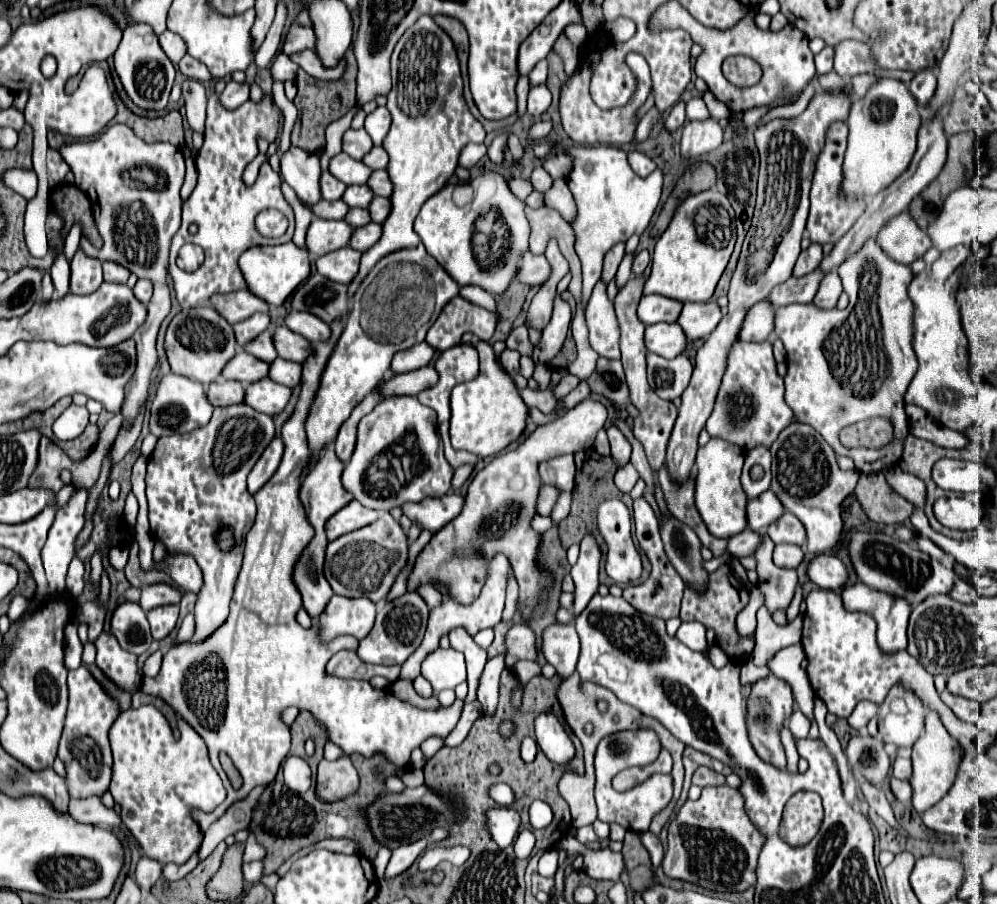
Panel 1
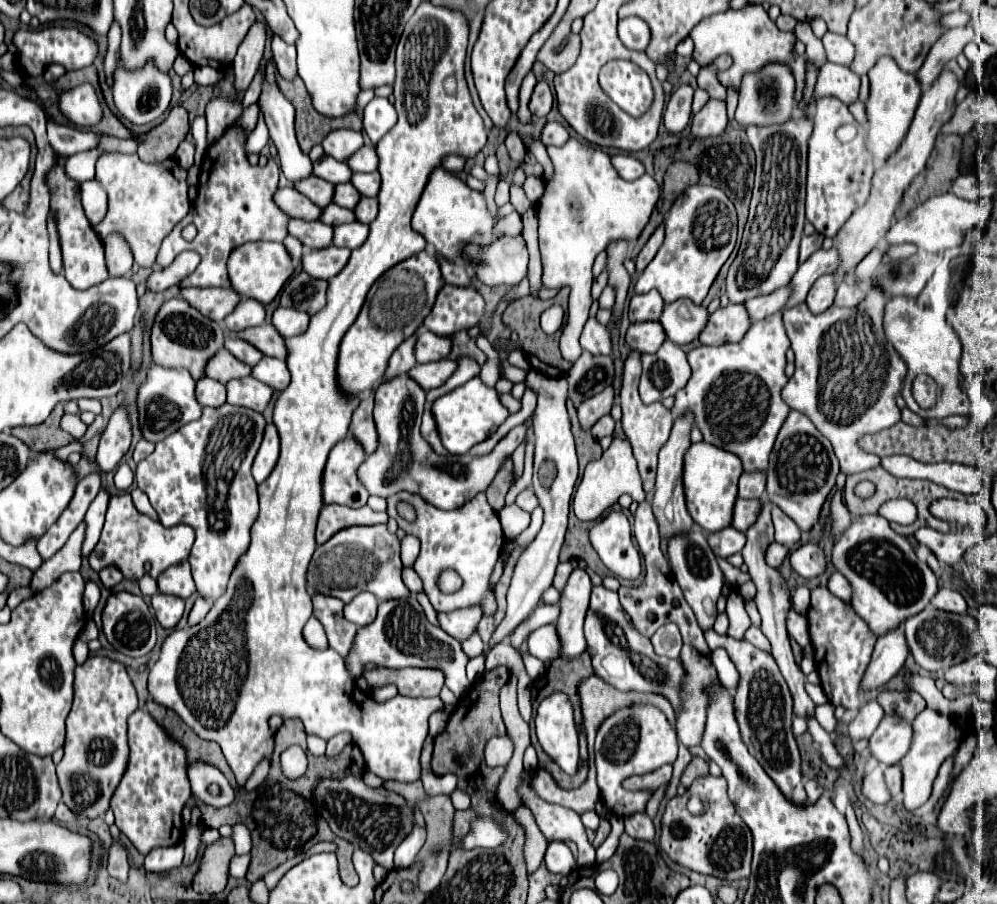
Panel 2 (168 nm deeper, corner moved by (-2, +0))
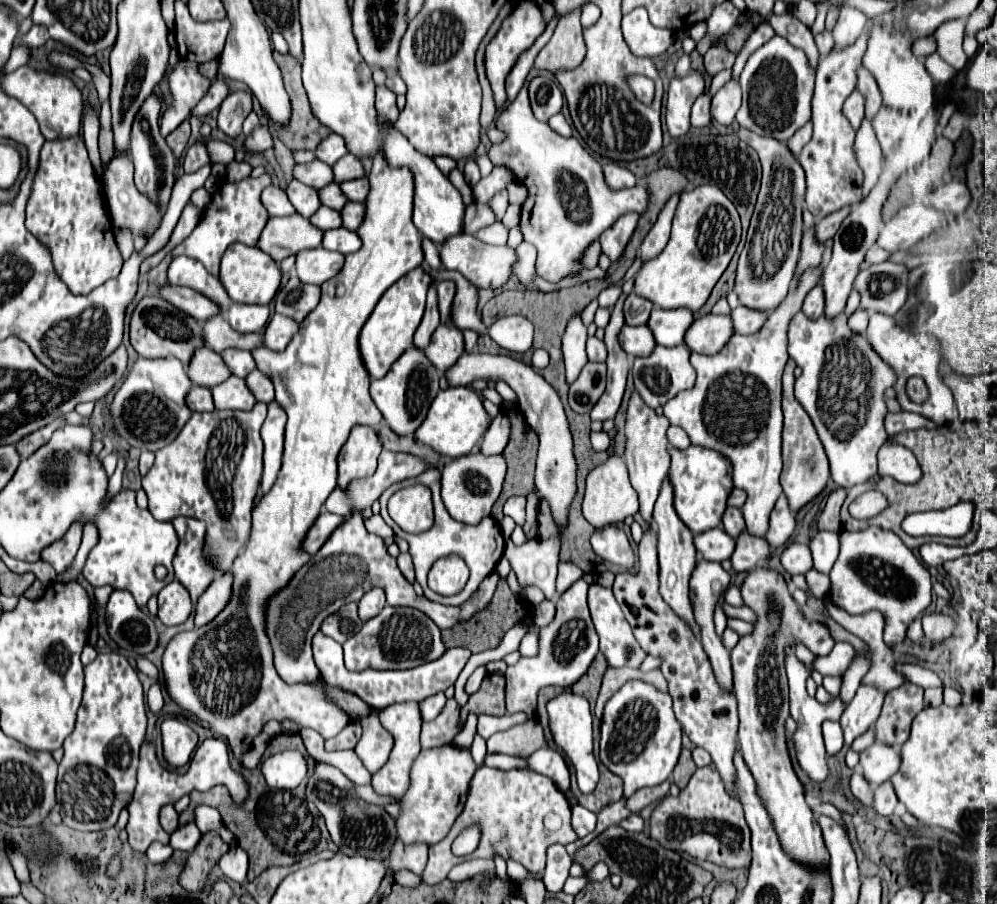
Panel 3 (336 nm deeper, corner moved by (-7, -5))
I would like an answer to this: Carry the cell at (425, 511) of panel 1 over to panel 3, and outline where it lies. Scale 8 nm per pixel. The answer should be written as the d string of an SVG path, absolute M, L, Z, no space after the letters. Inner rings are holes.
M438 468L426 470L424 474L420 474L420 476L416 476L416 478L408 478L408 480L402 480L402 482L398 482L398 484L392 484L392 486L386 488L386 490L382 492L382 496L380 496L380 514L382 514L384 522L394 530L394 534L396 534L398 538L404 538L404 540L410 544L410 556L412 556L412 560L414 560L416 580L418 580L420 586L424 588L424 596L430 598L432 602L438 602L438 604L460 606L460 604L464 604L464 602L474 594L474 590L478 590L480 582L496 568L496 564L498 564L500 558L504 556L504 536L502 536L502 530L500 530L500 526L498 526L498 522L496 522L494 518L482 518L482 522L480 522L478 526L466 526L466 524L454 522L454 518L450 518L448 510L446 510L444 504L442 504L438 486L440 486L440 470L438 470ZM416 484L428 486L430 492L432 492L432 502L434 502L434 526L432 526L430 530L418 534L418 536L416 536L416 534L402 532L400 526L390 518L388 508L386 508L386 502L388 502L388 498L390 498L394 492L398 492L398 490L402 490L402 488L406 488L406 486L416 486ZM450 554L456 554L456 556L460 556L460 558L466 562L466 566L470 568L470 578L468 578L466 588L464 588L460 594L456 594L456 596L440 596L440 594L436 594L436 592L432 592L432 590L428 588L428 584L426 584L426 574L428 574L428 570L432 568L432 564L436 562L436 558L444 558L444 556L450 556Z

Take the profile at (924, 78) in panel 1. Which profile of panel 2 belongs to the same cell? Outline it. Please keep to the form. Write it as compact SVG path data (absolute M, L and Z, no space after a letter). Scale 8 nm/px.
M969 23L965 27L955 27L955 29L947 29L939 39L937 43L931 47L923 67L917 71L917 79L923 83L923 85L929 85L937 79L937 75L941 73L943 65L951 59L955 59L963 47L973 41L977 37L975 33L975 27Z

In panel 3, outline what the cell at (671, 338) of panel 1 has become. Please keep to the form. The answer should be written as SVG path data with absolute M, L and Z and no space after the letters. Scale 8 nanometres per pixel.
M624 326L620 336L620 346L626 350L626 354L632 354L632 356L650 356L656 348L656 342L654 342L654 336L650 334L650 328L648 326Z

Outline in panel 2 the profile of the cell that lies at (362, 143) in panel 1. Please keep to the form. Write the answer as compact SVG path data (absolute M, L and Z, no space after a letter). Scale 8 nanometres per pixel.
M339 129L329 133L323 141L323 151L325 155L337 159L337 161L345 161L351 153L355 153L359 147L363 147L363 135L361 131L351 131L351 129Z

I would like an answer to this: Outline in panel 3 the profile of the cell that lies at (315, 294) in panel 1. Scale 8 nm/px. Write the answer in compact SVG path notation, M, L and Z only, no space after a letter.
M290 276L290 280L278 290L276 298L276 312L290 316L298 322L302 322L306 318L306 314L310 314L318 302L320 302L320 286L310 286L300 282L298 276Z

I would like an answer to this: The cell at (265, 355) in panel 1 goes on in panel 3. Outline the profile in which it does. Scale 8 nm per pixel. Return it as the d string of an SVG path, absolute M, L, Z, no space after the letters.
M228 348L228 350L222 352L222 358L224 358L226 366L230 368L230 372L234 376L240 376L240 378L246 378L246 374L250 374L256 368L252 352L248 352L248 350Z

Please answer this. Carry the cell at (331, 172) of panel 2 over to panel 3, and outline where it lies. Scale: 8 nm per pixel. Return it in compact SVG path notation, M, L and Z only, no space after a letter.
M314 160L310 164L298 164L294 168L294 178L300 180L302 184L306 184L306 186L312 186L312 188L320 190L326 184L332 184L334 182L334 172L324 162Z

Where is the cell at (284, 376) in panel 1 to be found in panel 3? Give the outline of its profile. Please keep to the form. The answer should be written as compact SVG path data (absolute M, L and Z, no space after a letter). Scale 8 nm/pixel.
M252 370L246 376L246 384L250 386L252 394L260 400L260 402L272 402L274 400L274 384L270 382L270 378L266 378L266 374L262 374L260 370Z

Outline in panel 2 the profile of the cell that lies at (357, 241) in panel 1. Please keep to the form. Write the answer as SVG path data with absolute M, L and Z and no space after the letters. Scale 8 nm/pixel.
M359 221L335 225L333 227L333 245L335 247L347 247L347 249L361 247L365 243L365 237L369 235L367 227L369 225L361 225Z

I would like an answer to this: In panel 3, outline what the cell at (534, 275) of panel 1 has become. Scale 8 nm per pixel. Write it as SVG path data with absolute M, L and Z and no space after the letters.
M460 234L460 236L448 238L440 246L440 258L442 258L444 268L458 270L476 288L492 288L492 290L502 288L510 280L514 264L518 262L514 248L510 248L510 246L490 246L490 244L484 244L470 234Z

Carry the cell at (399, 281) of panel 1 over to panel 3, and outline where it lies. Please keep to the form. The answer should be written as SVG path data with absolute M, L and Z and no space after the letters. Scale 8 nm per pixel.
M414 268L406 278L400 278L386 294L382 296L382 302L374 308L370 318L366 320L362 332L360 332L360 356L364 364L368 366L370 378L384 378L386 370L398 360L398 356L412 346L412 336L422 320L424 306L426 306L426 292L430 288L432 276L424 268Z

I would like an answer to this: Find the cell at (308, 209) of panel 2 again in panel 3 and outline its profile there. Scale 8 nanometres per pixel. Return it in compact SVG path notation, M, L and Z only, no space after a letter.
M268 186L262 192L262 204L266 206L270 216L290 216L290 214L296 214L294 206L290 206L290 200L286 198L286 192L280 186Z

